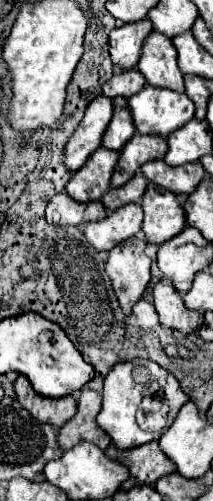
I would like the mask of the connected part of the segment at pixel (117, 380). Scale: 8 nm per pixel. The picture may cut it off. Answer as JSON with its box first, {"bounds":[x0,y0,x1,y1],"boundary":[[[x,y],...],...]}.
{"bounds":[97,360,189,450],"boundary":[[[131,360],[131,362],[121,362],[115,364],[111,368],[111,372],[105,376],[105,386],[103,386],[103,408],[97,416],[97,424],[99,428],[103,428],[113,444],[121,450],[127,448],[135,448],[141,444],[147,444],[151,440],[159,440],[161,432],[143,432],[137,422],[135,422],[135,412],[141,404],[141,400],[145,396],[153,396],[153,394],[163,394],[165,400],[169,402],[171,408],[171,422],[177,416],[177,412],[181,410],[181,406],[189,400],[187,394],[183,394],[183,390],[179,388],[179,382],[173,374],[165,372],[159,364],[151,362],[151,360]]]}

